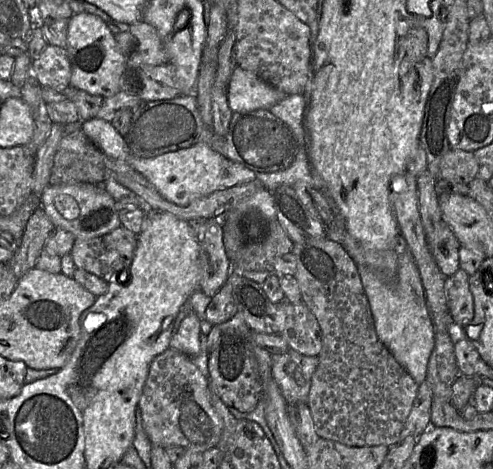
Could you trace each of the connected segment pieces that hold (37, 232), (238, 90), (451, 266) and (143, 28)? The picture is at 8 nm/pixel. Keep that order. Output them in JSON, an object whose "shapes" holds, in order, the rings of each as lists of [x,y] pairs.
{"shapes":[[[[40,206],[32,213],[27,222],[24,235],[19,242],[12,262],[12,273],[20,276],[27,267],[30,269],[35,267],[44,243],[53,230],[52,222]]],[[[236,66],[227,87],[228,103],[232,112],[270,109],[287,95],[266,83],[254,73]]],[[[440,222],[428,236],[428,247],[441,272],[450,277],[459,267],[460,242],[452,229],[444,222]]],[[[140,20],[130,25],[129,32],[135,37],[137,46],[127,57],[128,66],[158,66],[169,63],[164,43],[153,26]]]]}

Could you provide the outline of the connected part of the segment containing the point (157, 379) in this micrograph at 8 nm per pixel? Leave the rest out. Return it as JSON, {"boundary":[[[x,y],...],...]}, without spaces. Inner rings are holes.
{"boundary":[[[172,348],[151,362],[138,408],[152,445],[164,449],[181,446],[205,453],[218,445],[224,430],[223,420],[211,403],[207,378],[189,356]]]}

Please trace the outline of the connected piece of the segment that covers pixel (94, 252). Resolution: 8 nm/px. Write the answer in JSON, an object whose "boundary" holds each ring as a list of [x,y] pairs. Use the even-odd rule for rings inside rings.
{"boundary":[[[121,226],[100,237],[76,239],[70,254],[76,268],[107,283],[116,276],[126,282],[136,246],[137,235]]]}

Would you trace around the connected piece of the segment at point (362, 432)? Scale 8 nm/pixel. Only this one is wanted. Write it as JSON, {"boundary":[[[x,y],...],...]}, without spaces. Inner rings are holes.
{"boundary":[[[327,238],[295,243],[291,253],[297,261],[294,277],[300,288],[302,302],[316,317],[322,330],[319,363],[308,394],[308,406],[317,434],[320,438],[346,446],[393,446],[399,442],[419,385],[379,340],[356,264],[341,243]]]}

